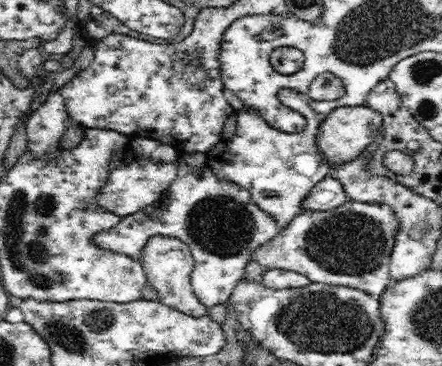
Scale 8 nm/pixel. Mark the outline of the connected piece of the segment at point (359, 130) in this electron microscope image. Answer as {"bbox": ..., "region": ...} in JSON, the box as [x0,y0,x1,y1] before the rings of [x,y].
{"bbox":[316,105,383,165],"region":[[[368,105],[360,106],[343,106],[331,111],[325,116],[320,130],[316,134],[316,143],[321,154],[328,160],[328,165],[352,162],[369,144],[372,144],[374,138],[378,136],[378,132],[382,130],[383,120],[380,112],[371,109]]]}

